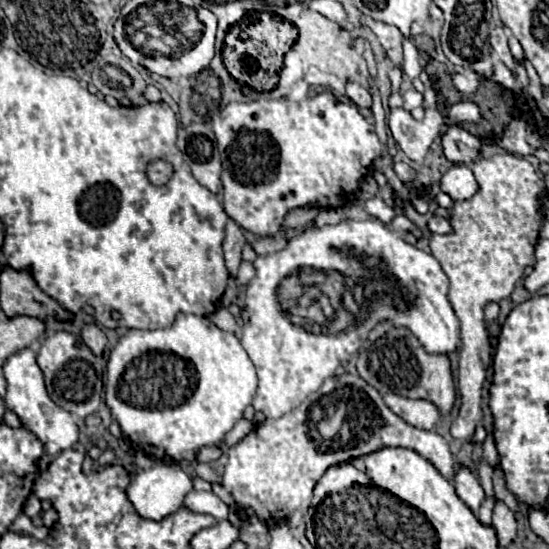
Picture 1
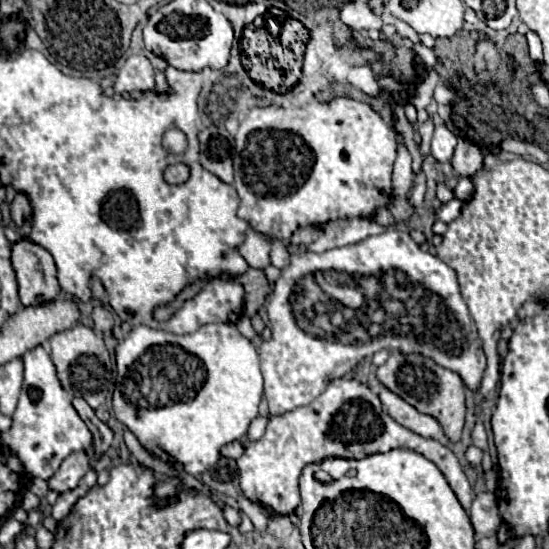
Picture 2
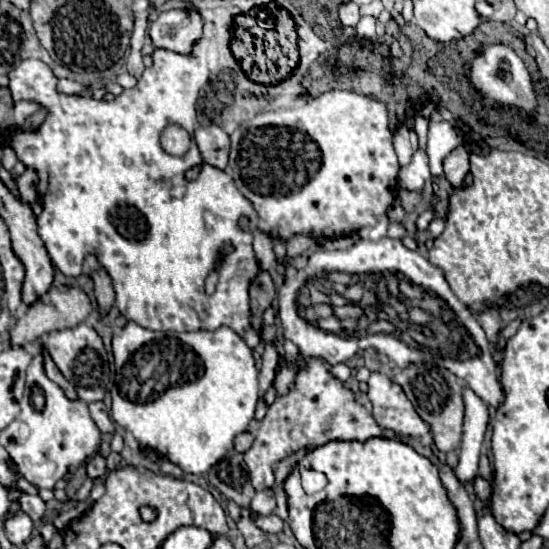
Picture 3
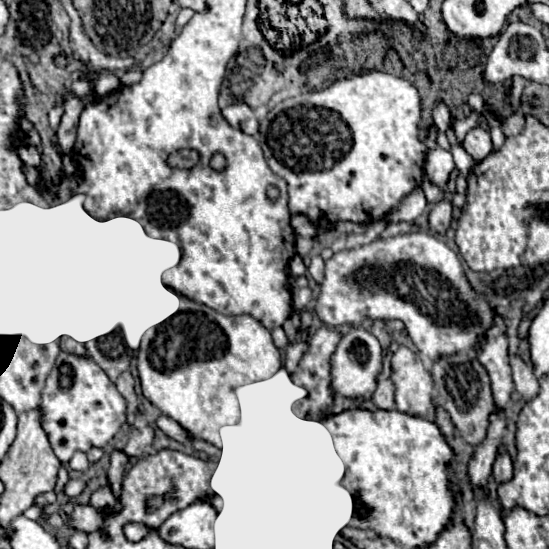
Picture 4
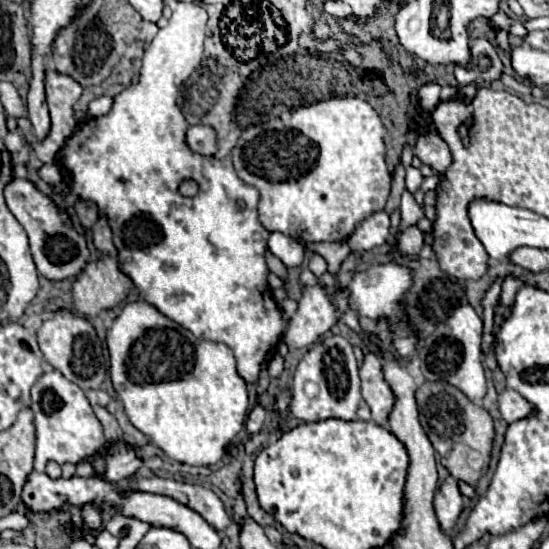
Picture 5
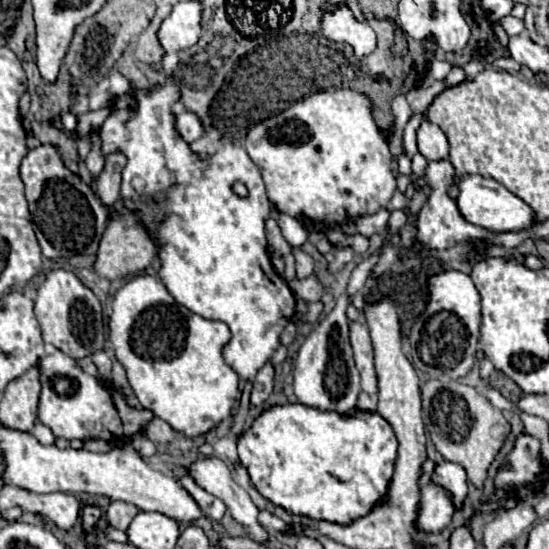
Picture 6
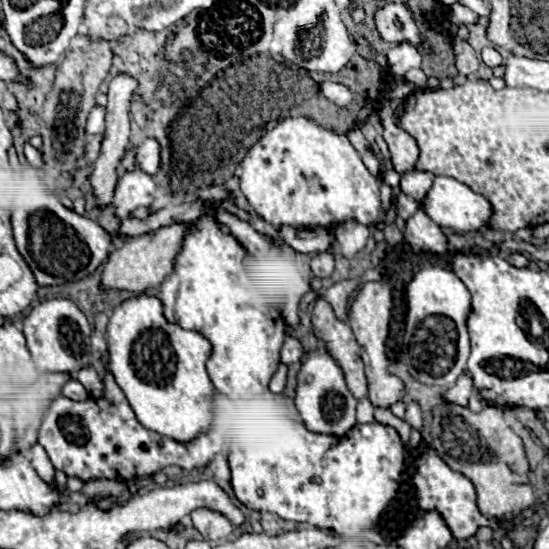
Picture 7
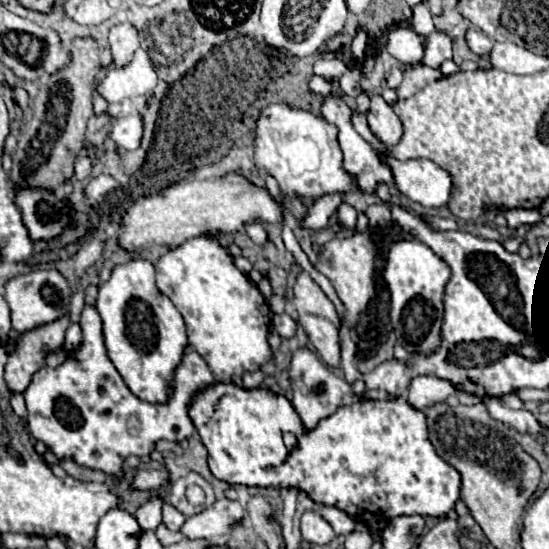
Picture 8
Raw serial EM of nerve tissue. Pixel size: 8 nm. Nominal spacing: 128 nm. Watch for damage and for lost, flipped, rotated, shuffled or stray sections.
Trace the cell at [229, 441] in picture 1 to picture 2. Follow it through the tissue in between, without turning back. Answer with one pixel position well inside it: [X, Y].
[257, 429]

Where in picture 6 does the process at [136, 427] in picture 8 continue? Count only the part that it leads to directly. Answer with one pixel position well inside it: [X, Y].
[75, 406]

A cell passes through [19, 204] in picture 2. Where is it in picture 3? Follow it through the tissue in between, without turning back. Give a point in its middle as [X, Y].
[27, 185]

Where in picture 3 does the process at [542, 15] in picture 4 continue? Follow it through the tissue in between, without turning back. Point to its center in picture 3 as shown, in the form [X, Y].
[548, 68]

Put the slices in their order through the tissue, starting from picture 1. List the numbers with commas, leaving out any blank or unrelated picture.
1, 2, 3, 4, 5, 6, 7, 8

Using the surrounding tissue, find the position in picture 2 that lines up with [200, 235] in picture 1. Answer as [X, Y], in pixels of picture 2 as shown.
[217, 239]

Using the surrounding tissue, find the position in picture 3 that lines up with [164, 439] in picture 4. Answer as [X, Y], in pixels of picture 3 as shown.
[139, 461]

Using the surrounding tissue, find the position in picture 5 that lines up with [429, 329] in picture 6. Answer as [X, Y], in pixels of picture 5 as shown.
[428, 342]

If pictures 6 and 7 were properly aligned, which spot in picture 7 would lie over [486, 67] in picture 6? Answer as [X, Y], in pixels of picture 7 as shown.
[465, 76]

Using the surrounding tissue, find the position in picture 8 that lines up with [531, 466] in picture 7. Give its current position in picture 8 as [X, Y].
[514, 453]

